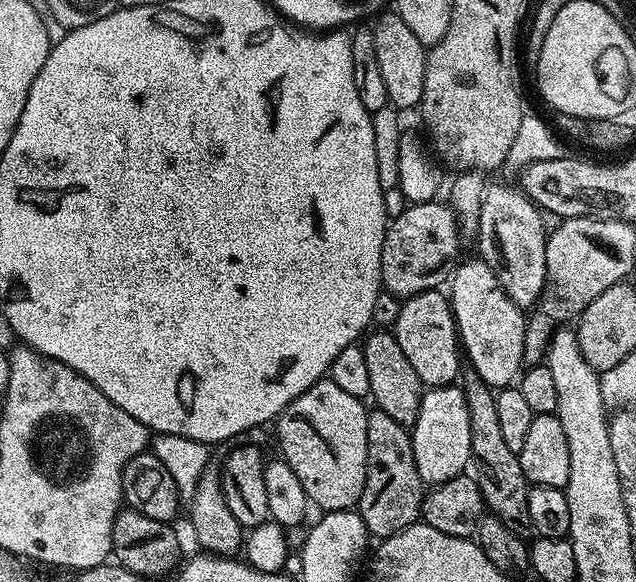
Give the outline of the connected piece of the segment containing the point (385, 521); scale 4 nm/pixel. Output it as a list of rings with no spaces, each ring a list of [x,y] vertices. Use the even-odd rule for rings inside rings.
[[[375,408],[368,413],[367,431],[367,475],[357,509],[365,520],[368,535],[372,539],[382,540],[420,521],[425,483],[413,460],[413,444],[408,427],[397,424],[393,416],[385,416],[385,412]]]

